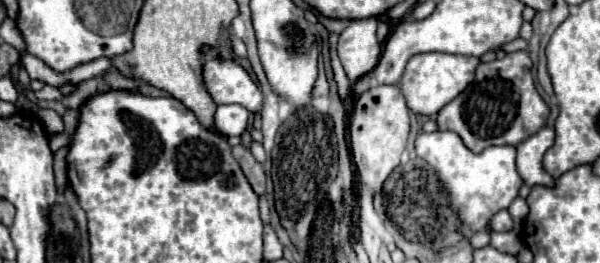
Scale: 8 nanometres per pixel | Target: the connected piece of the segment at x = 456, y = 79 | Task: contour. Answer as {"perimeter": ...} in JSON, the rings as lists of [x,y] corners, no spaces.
{"perimeter":[[[440,52],[412,56],[400,80],[400,90],[406,98],[408,108],[414,114],[424,114],[424,116],[438,114],[442,106],[454,100],[474,80],[474,72],[478,64],[480,58],[474,56],[456,56],[456,54],[440,54]]]}

